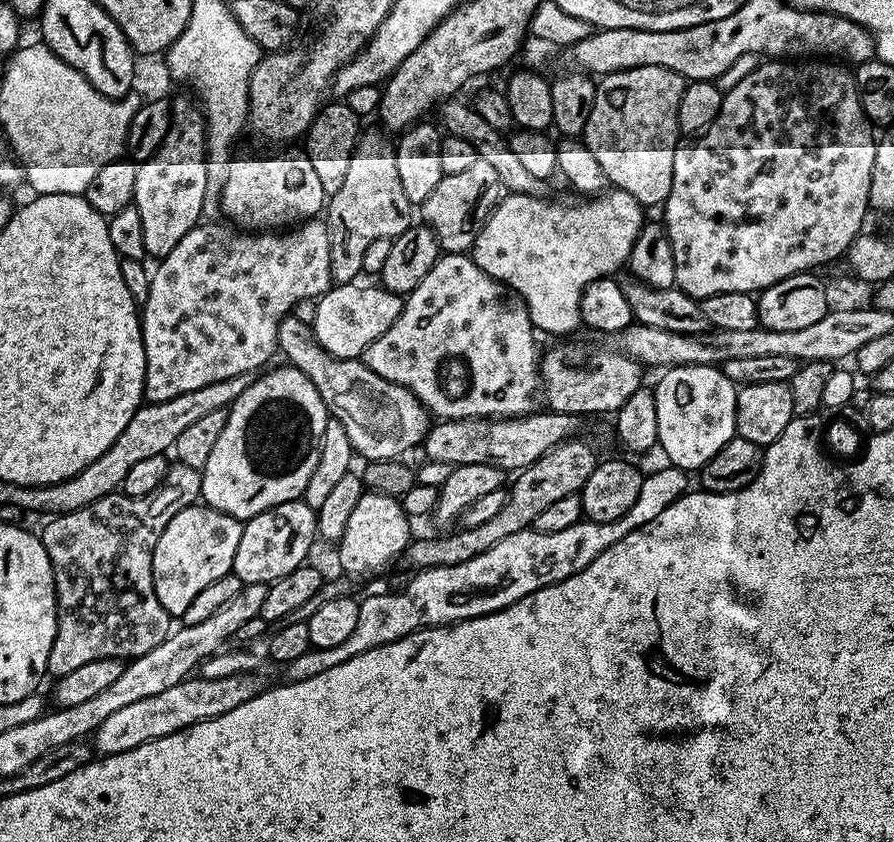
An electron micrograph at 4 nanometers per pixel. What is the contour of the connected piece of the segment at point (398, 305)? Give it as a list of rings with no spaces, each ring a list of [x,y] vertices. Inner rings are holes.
[[[360,282],[351,284],[336,284],[316,300],[316,309],[312,319],[312,333],[322,346],[334,358],[355,360],[363,357],[364,351],[374,341],[382,338],[390,326],[402,314],[405,297],[392,293],[388,289],[375,286],[363,288]]]

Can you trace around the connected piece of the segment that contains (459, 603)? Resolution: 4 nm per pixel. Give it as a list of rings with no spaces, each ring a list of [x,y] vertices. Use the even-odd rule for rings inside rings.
[[[663,467],[645,475],[641,494],[634,506],[612,522],[596,524],[584,518],[580,523],[566,526],[566,530],[557,532],[537,532],[533,527],[524,528],[518,534],[510,534],[510,538],[502,538],[502,542],[490,546],[490,550],[466,562],[417,571],[416,577],[401,592],[384,592],[381,596],[363,597],[354,634],[350,634],[350,638],[346,638],[346,642],[341,642],[338,646],[309,648],[306,654],[302,654],[302,658],[287,665],[287,679],[294,681],[314,678],[314,674],[322,674],[330,670],[330,666],[342,666],[342,662],[366,650],[380,648],[398,638],[409,636],[411,632],[419,632],[422,628],[451,626],[462,620],[473,620],[475,616],[497,612],[534,594],[534,590],[557,584],[560,580],[586,570],[586,566],[590,566],[590,562],[594,562],[594,558],[598,558],[602,550],[610,550],[610,546],[626,538],[626,534],[654,522],[654,518],[658,518],[658,514],[662,514],[666,506],[689,491],[689,473],[683,468]]]

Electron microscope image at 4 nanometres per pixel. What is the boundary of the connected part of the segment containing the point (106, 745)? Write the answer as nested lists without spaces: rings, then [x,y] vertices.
[[[243,672],[230,678],[206,678],[199,674],[187,680],[178,682],[177,686],[170,686],[153,697],[142,698],[132,702],[122,709],[110,714],[92,735],[95,751],[102,756],[113,756],[114,753],[125,753],[135,746],[144,745],[148,741],[168,737],[170,733],[194,726],[200,720],[218,718],[234,706],[242,706],[250,698],[254,698],[262,691],[259,675]]]

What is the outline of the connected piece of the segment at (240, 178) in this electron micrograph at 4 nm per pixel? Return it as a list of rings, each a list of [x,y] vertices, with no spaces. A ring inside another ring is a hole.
[[[297,152],[289,156],[244,156],[241,160],[240,157],[233,159],[230,178],[222,189],[221,210],[237,229],[284,230],[319,217],[325,211],[322,181],[314,166],[310,166],[310,158]]]

